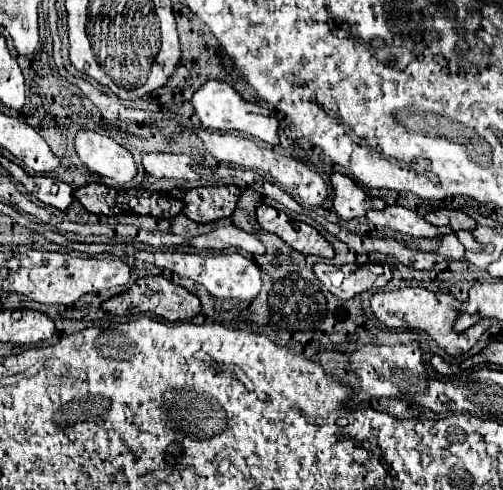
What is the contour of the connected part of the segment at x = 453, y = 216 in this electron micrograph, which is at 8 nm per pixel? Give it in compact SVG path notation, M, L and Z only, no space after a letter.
M439 209L439 211L433 211L433 213L427 213L425 219L431 223L431 225L439 225L439 227L451 227L453 231L459 231L459 229L469 229L473 231L477 227L477 223L461 213L461 211L453 211L453 209Z

